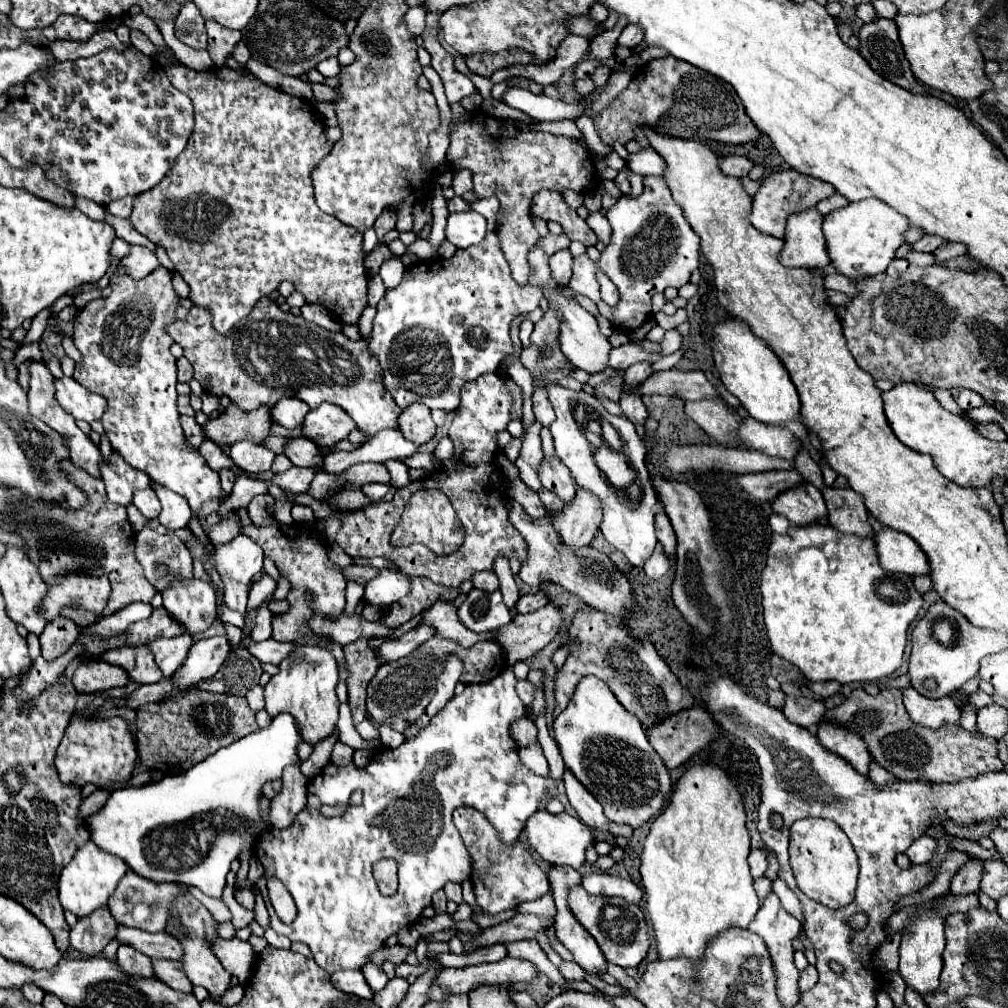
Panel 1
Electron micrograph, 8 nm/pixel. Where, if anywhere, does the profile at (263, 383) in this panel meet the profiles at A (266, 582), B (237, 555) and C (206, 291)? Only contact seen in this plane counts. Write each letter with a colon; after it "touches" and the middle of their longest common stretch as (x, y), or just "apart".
A: apart
B: apart
C: touches (235, 324)

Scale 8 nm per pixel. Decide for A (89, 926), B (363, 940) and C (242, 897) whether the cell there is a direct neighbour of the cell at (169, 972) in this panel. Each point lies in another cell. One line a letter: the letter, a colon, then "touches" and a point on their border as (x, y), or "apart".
A: apart
B: apart
C: apart

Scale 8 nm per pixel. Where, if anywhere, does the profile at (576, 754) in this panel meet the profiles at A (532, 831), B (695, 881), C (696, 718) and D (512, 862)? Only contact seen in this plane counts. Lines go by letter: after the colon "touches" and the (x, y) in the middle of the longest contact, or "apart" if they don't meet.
A: apart
B: touches (663, 806)
C: touches (655, 750)
D: apart

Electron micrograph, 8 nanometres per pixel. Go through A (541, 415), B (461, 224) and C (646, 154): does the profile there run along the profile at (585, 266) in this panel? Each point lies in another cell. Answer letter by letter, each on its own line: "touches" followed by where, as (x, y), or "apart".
A: apart
B: apart
C: touches (652, 175)

